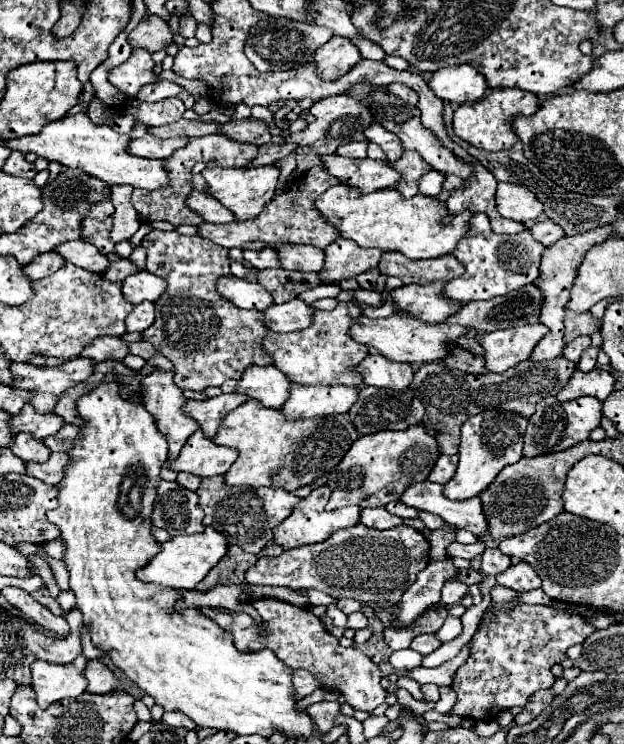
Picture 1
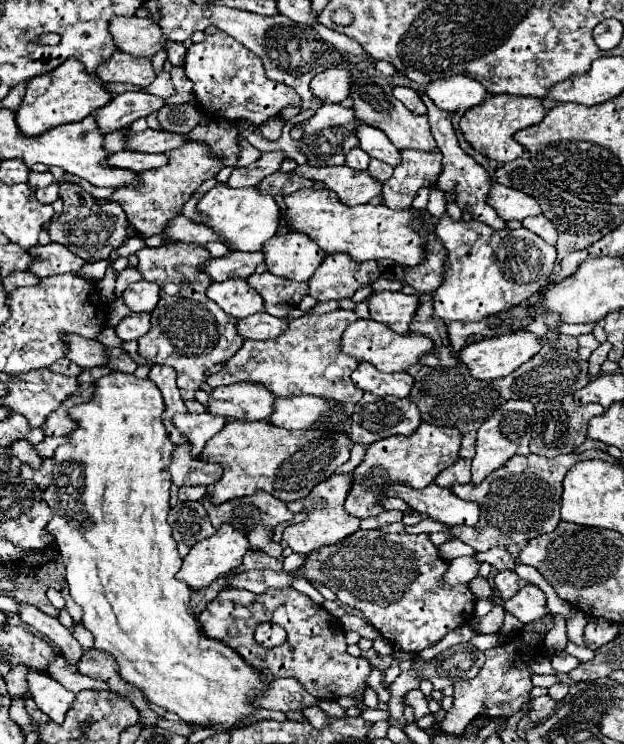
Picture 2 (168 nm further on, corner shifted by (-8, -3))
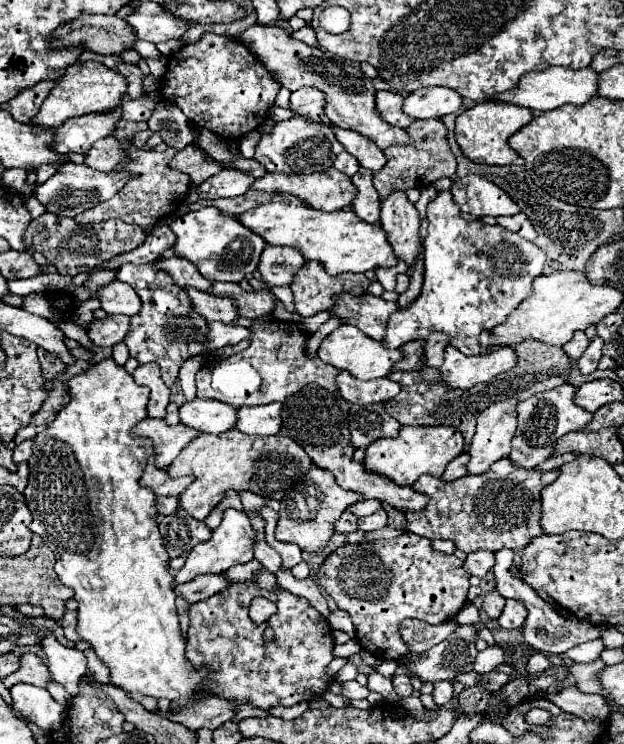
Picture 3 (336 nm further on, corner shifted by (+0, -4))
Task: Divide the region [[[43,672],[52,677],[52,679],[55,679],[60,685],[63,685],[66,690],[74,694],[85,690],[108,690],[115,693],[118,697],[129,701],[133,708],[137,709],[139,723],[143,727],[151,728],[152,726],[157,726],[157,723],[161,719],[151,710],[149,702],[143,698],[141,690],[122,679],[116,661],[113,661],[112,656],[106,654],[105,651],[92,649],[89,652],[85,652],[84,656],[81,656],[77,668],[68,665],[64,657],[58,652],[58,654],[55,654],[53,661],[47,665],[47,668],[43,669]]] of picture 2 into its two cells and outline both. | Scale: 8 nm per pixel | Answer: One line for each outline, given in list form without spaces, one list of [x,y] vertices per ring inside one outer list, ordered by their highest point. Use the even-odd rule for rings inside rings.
[[[92,649],[85,652],[78,662],[77,671],[91,679],[104,681],[107,683],[108,691],[129,701],[138,711],[140,725],[146,728],[157,726],[161,718],[151,710],[141,690],[122,679],[116,661],[105,651]]]
[[[60,652],[55,654],[55,658],[47,665],[47,668],[43,669],[43,672],[74,694],[85,690],[108,689],[107,683],[104,683],[104,681],[91,679],[87,675],[82,675],[77,671],[77,668],[68,665]]]

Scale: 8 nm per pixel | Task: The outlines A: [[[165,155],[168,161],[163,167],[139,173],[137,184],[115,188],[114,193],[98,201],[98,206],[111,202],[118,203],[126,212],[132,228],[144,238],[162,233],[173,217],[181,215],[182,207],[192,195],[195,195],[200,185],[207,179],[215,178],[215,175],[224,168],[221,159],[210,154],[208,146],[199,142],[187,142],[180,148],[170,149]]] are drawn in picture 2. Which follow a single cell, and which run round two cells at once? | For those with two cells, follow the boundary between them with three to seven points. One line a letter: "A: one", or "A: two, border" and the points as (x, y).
A: one

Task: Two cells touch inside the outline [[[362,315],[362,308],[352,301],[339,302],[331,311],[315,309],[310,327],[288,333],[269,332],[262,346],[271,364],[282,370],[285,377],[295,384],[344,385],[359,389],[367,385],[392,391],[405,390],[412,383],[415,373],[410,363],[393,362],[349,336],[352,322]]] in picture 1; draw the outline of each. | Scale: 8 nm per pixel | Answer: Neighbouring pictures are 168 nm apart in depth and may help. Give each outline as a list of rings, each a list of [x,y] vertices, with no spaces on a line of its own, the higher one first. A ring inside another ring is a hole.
[[[352,301],[339,302],[331,311],[315,309],[310,327],[288,333],[269,332],[262,346],[271,364],[282,370],[285,377],[295,384],[309,386],[344,385],[363,388],[360,367],[363,358],[373,352],[370,347],[356,342],[349,336],[349,329],[356,318],[362,316],[362,308]]]
[[[375,352],[363,358],[357,369],[365,385],[392,391],[403,391],[408,388],[415,373],[410,363],[393,362],[383,354]]]

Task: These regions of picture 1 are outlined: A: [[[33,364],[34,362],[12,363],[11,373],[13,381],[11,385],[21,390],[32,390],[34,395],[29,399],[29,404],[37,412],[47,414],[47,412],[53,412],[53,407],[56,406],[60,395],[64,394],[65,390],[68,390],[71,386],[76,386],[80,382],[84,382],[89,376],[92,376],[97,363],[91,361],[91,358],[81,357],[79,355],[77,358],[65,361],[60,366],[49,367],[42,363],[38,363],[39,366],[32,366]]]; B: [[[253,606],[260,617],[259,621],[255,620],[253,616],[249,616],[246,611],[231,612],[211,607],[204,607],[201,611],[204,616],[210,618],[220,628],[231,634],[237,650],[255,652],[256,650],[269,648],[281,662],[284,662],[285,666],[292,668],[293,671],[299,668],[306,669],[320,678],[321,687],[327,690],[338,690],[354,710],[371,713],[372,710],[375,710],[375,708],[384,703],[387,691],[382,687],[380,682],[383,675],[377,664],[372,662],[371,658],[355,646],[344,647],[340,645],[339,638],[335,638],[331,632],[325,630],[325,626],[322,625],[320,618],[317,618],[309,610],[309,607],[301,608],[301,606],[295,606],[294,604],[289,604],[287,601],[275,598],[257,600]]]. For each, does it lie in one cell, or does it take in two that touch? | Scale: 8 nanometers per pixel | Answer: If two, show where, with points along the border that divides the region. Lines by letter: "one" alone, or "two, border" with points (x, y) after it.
A: one
B: one

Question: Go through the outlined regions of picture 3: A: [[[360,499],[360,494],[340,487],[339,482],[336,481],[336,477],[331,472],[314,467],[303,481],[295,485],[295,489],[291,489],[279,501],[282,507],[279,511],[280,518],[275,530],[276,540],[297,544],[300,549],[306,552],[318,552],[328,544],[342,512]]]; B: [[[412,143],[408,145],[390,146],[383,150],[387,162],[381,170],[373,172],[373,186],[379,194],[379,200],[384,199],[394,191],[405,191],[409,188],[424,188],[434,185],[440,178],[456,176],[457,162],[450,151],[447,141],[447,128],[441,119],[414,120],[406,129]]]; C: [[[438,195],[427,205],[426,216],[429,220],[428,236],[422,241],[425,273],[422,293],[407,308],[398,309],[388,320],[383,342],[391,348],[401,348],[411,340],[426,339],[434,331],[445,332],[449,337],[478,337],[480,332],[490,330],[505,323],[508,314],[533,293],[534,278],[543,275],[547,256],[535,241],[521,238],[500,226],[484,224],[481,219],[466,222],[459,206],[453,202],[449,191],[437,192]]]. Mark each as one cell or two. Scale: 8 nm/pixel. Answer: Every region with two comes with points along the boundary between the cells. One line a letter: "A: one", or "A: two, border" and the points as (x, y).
A: one
B: one
C: one

